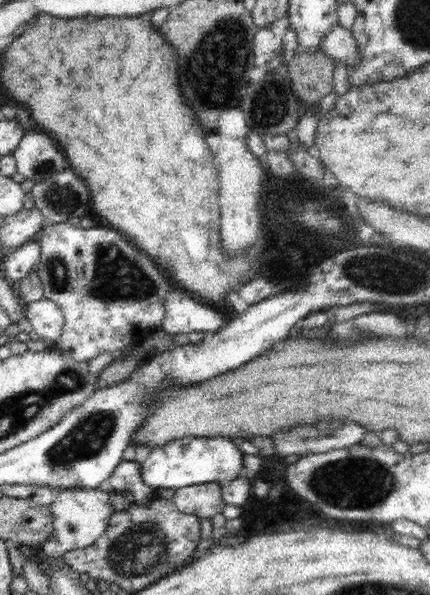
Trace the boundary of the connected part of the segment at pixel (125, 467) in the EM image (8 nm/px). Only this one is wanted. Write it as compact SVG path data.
M123 461L104 487L113 493L132 495L132 503L148 503L150 499L158 498L158 490L144 484L141 465L134 461Z

